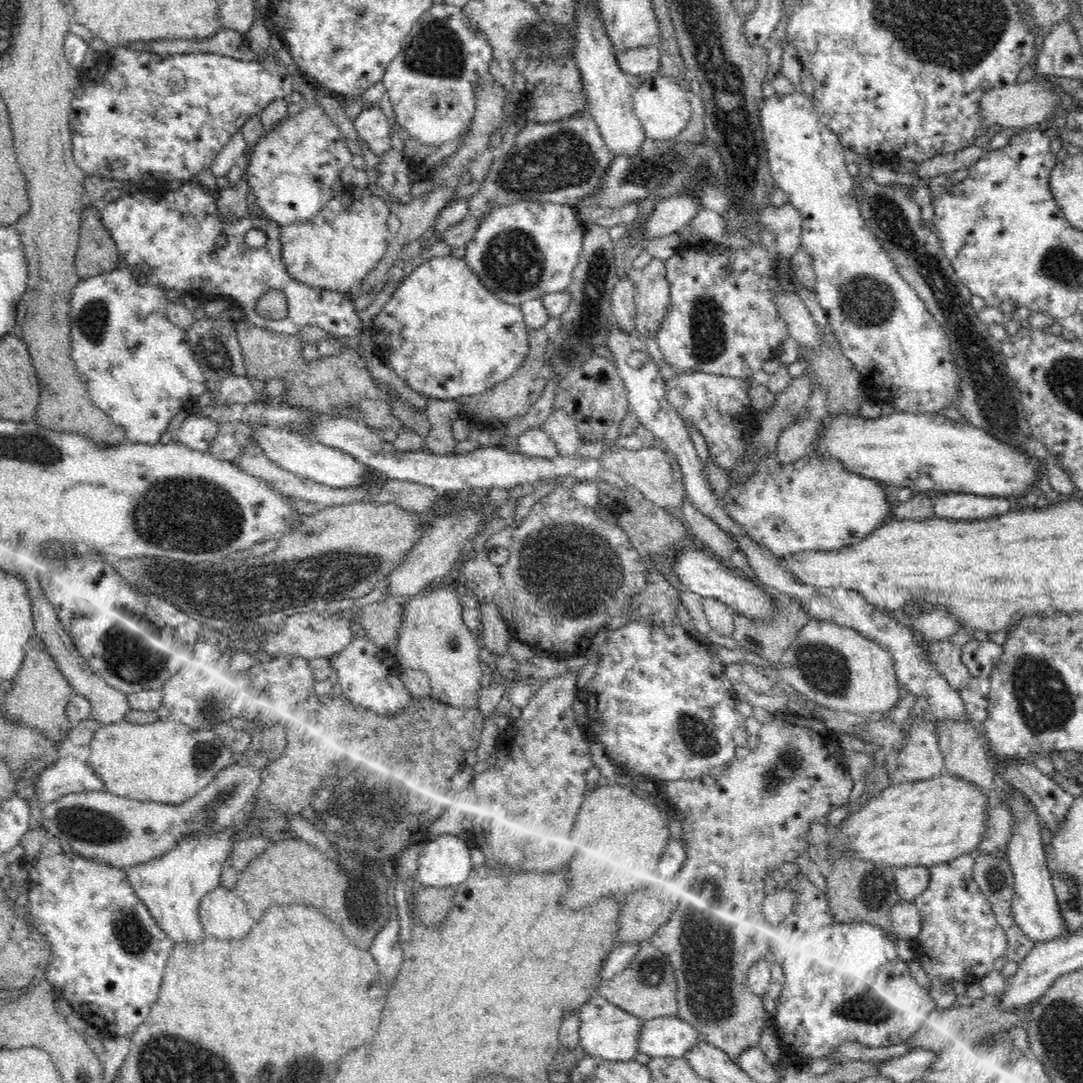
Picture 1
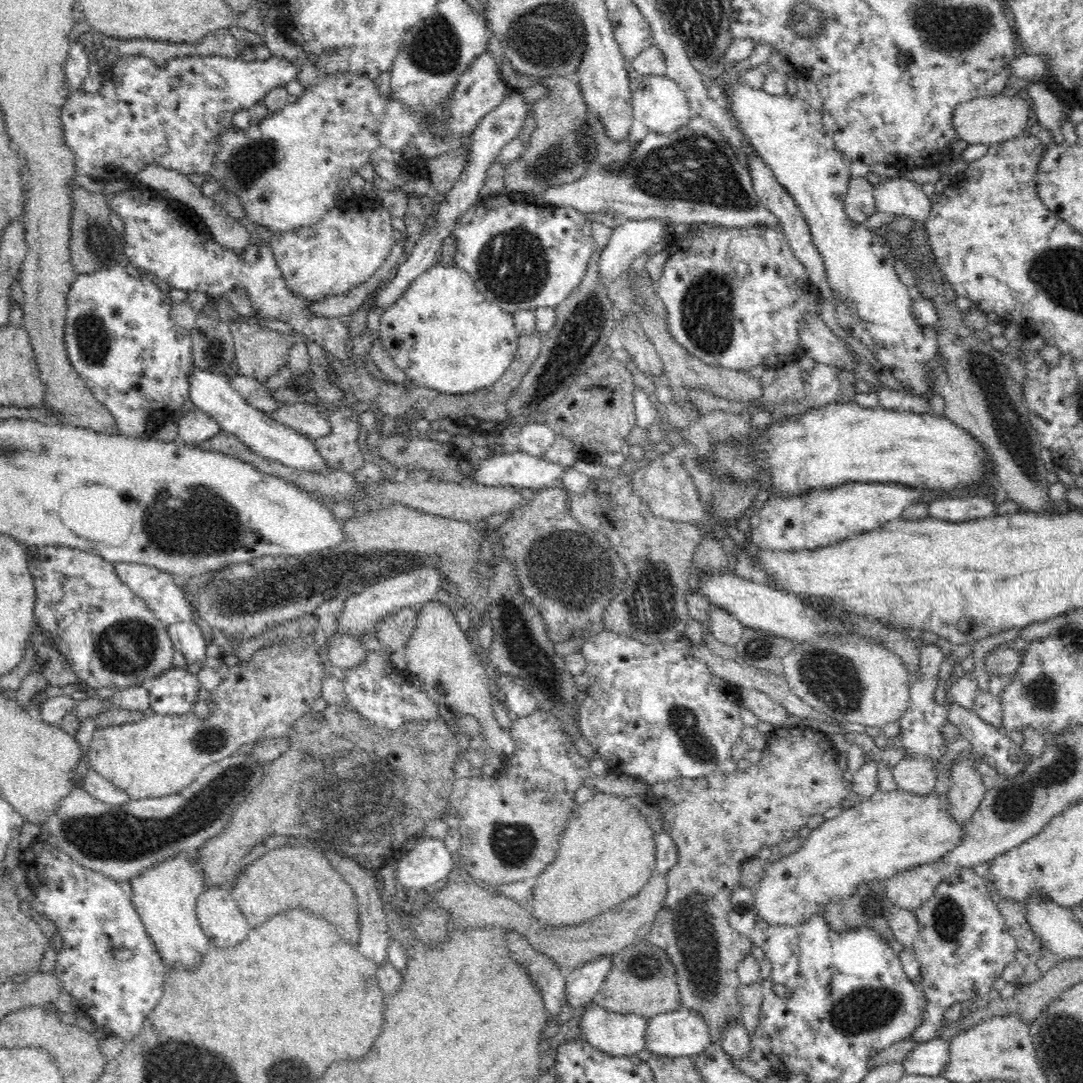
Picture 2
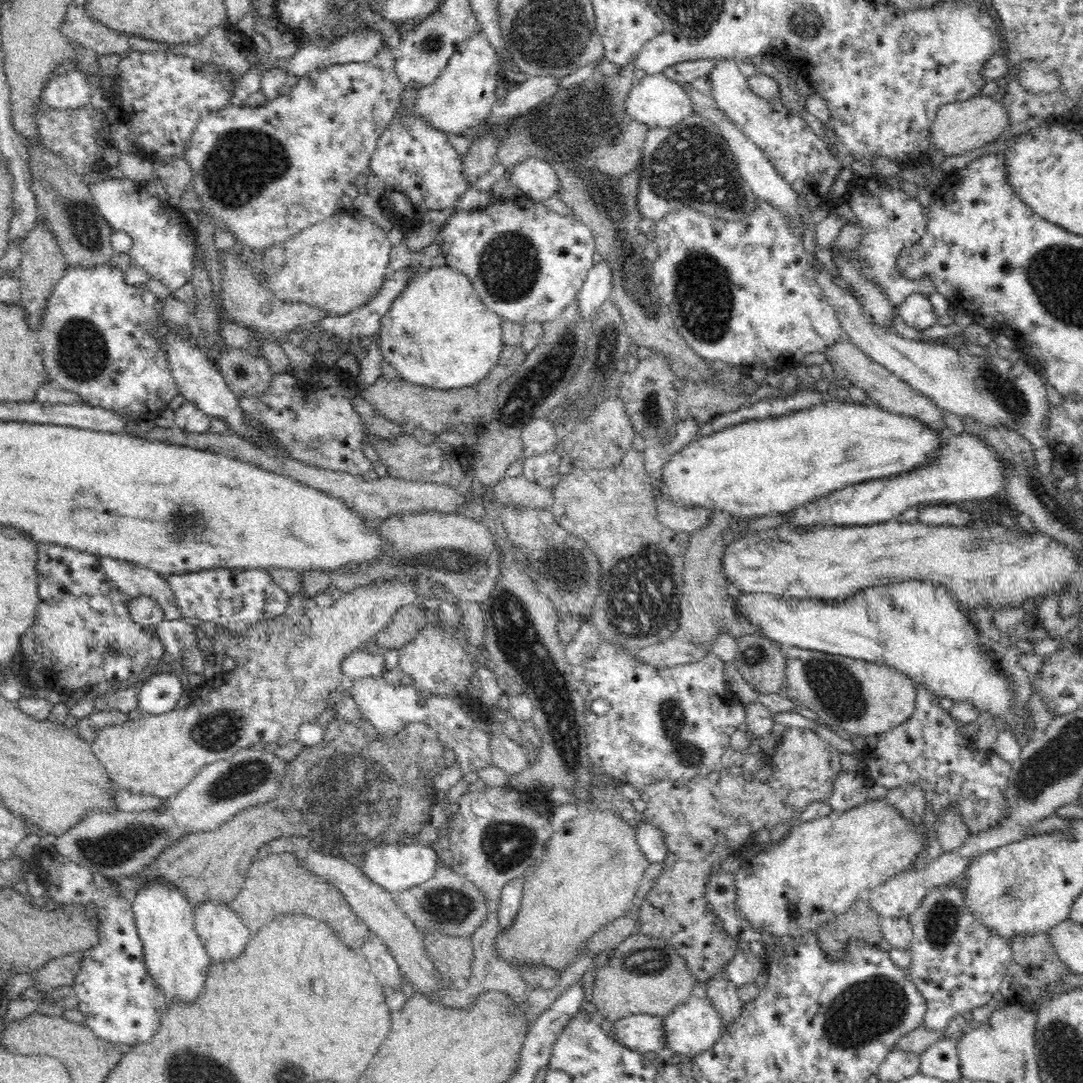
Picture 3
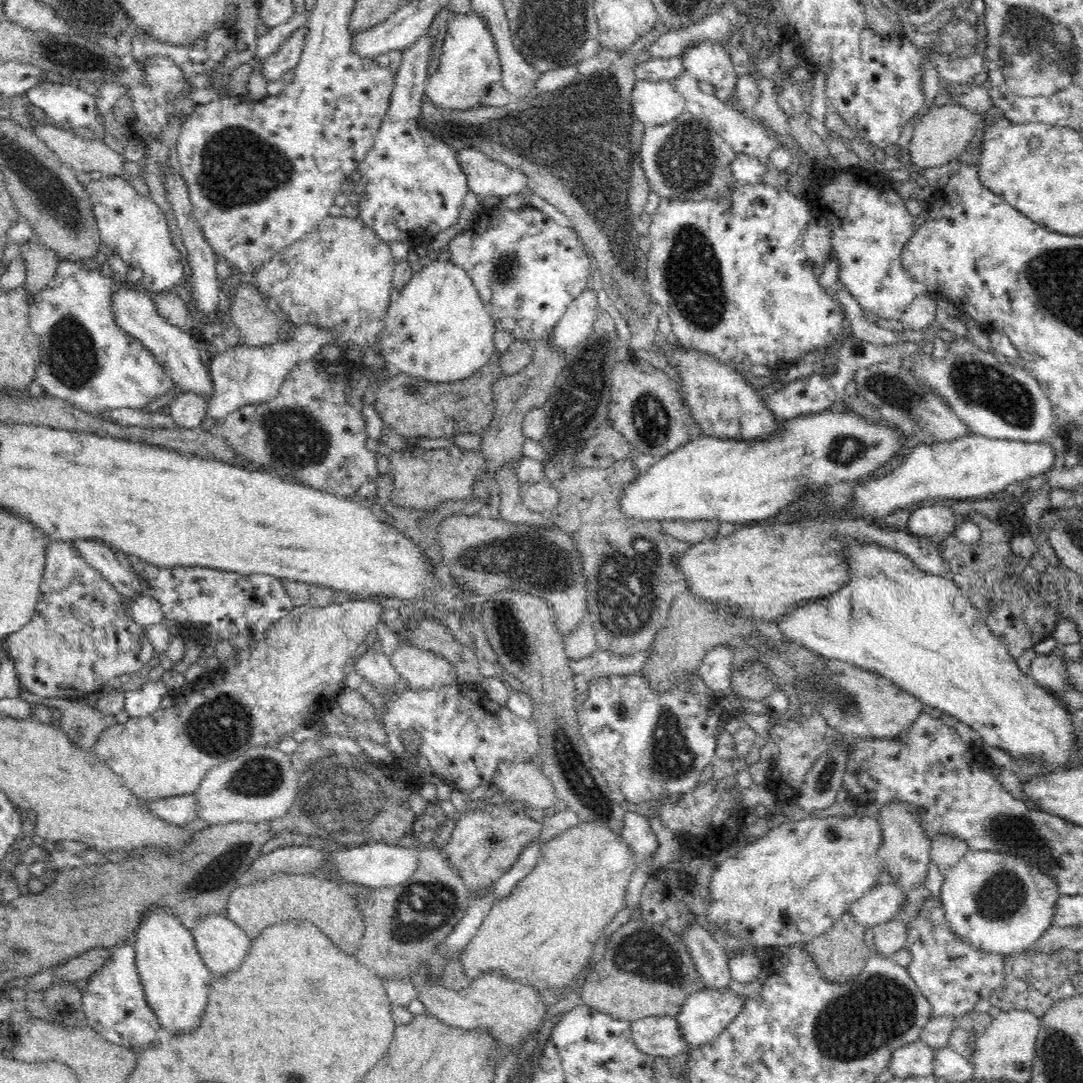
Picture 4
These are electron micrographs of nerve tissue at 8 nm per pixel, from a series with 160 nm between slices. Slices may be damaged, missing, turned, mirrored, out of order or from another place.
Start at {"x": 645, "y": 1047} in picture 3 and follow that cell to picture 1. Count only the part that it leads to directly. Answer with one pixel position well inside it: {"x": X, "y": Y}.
{"x": 606, "y": 1032}

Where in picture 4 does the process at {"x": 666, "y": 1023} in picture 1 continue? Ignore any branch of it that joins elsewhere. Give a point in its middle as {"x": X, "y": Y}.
{"x": 704, "y": 1015}

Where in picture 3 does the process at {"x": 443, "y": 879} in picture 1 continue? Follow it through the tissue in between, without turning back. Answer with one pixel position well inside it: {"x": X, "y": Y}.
{"x": 397, "y": 867}

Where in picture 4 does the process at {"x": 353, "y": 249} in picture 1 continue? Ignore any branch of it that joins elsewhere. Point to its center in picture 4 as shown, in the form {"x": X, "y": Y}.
{"x": 341, "y": 278}

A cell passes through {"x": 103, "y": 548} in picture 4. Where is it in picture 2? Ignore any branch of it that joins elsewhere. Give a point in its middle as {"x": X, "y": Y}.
{"x": 159, "y": 590}

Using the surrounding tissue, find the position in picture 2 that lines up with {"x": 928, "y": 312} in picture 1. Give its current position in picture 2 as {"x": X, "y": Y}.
{"x": 932, "y": 314}

